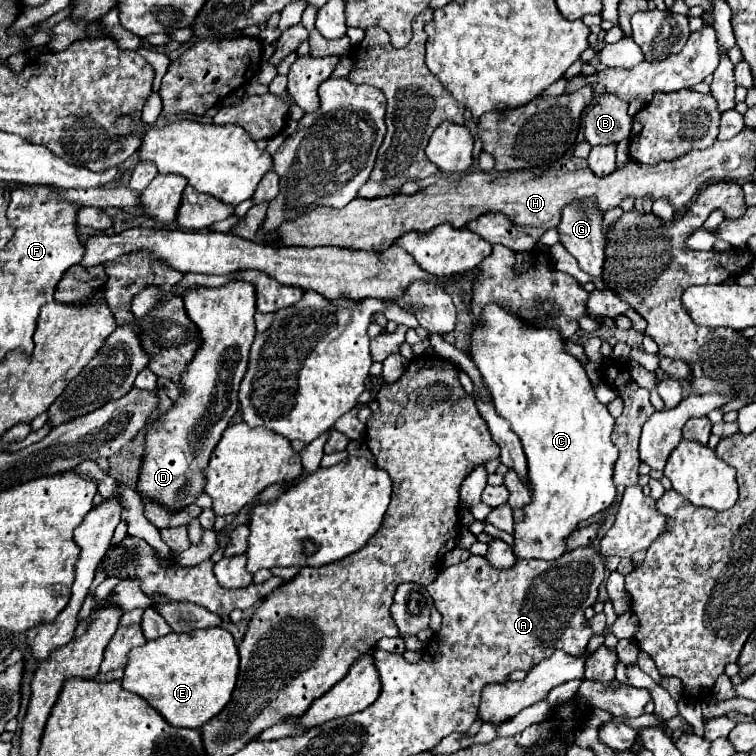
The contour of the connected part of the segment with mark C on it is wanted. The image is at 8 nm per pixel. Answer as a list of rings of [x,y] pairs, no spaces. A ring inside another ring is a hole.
[[[486,306],[482,320],[478,320],[474,326],[470,352],[492,394],[498,414],[506,418],[512,430],[518,434],[528,464],[532,500],[530,504],[512,512],[514,556],[556,560],[568,552],[566,540],[578,530],[580,522],[606,510],[614,502],[616,486],[612,482],[612,468],[618,460],[618,450],[610,440],[614,418],[610,416],[608,408],[596,400],[594,386],[590,384],[586,370],[564,350],[564,340],[554,330],[536,330],[532,326],[524,326],[524,322],[516,322],[516,318],[512,318],[512,314],[500,306]]]

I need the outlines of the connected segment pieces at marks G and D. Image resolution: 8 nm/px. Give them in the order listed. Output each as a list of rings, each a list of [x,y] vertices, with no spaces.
[[[592,198],[568,204],[558,224],[560,242],[578,260],[580,268],[592,276],[600,276],[604,262],[602,212]]]
[[[228,282],[220,288],[204,288],[188,290],[184,296],[184,306],[188,318],[196,324],[198,336],[202,340],[200,348],[196,350],[194,358],[186,364],[186,372],[180,378],[182,394],[174,400],[172,408],[158,416],[152,424],[148,424],[146,438],[144,438],[144,456],[140,464],[140,476],[136,482],[136,492],[144,502],[158,502],[170,514],[176,514],[196,502],[196,498],[204,492],[204,470],[208,460],[222,438],[222,432],[228,428],[230,420],[238,412],[238,388],[246,374],[248,366],[248,352],[254,340],[254,314],[256,314],[256,296],[252,284],[248,282]]]

